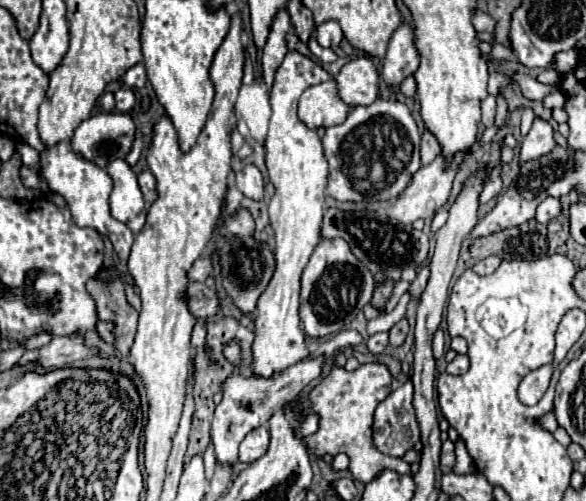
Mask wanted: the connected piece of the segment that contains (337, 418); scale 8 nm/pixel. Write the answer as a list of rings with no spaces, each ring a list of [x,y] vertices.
[[[363,364],[353,372],[347,372],[341,366],[333,366],[331,372],[309,392],[311,412],[319,414],[319,430],[311,436],[305,436],[305,444],[309,452],[315,456],[323,454],[339,454],[345,452],[351,458],[349,470],[355,480],[371,482],[373,474],[381,474],[383,470],[395,470],[399,474],[409,474],[409,464],[403,458],[389,458],[379,450],[373,450],[371,440],[371,424],[373,410],[377,402],[385,400],[391,392],[391,374],[383,364]]]

